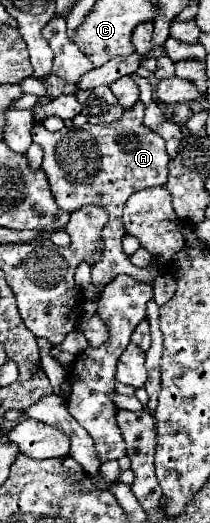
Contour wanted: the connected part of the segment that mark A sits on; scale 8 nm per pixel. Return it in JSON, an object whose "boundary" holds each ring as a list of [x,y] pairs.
{"boundary":[[[136,102],[128,108],[120,120],[108,126],[92,126],[84,124],[80,128],[62,128],[58,132],[50,132],[44,126],[32,128],[32,140],[42,146],[44,162],[42,172],[48,178],[50,190],[54,194],[56,204],[66,212],[76,212],[86,204],[98,204],[108,212],[108,222],[102,228],[102,252],[100,260],[92,264],[92,284],[96,286],[96,298],[84,304],[84,316],[76,326],[82,332],[88,320],[96,314],[98,294],[104,286],[120,274],[132,276],[134,280],[152,284],[158,270],[142,270],[130,262],[130,258],[122,252],[122,236],[126,234],[122,224],[122,208],[126,200],[144,188],[162,186],[168,176],[168,152],[164,140],[142,124],[144,104]]]}

